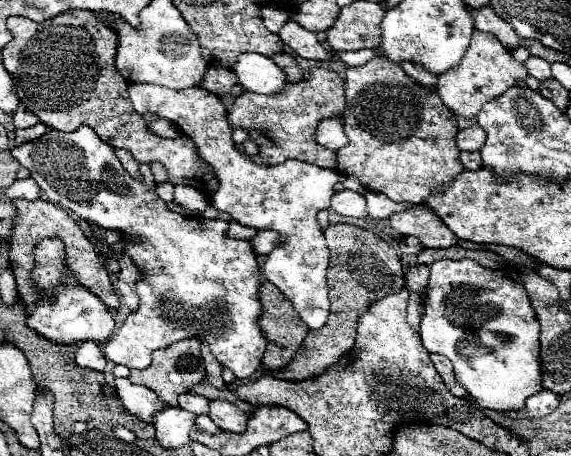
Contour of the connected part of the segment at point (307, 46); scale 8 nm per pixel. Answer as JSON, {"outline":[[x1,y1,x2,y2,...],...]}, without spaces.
{"outline":[[287,22,281,30,279,30,279,38,283,40,283,44,297,56,301,58,307,58,307,60,333,60,331,52,327,52,315,32,309,32,305,28,301,28,299,24,295,22]]}

